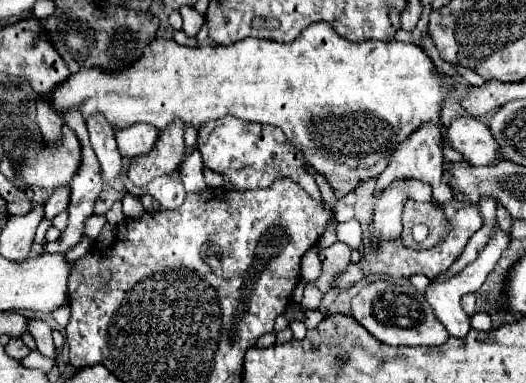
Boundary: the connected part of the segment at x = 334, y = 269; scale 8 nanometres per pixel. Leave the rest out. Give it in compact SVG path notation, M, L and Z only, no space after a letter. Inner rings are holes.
M317 242L312 246L312 250L315 250L320 256L322 272L315 282L306 282L306 280L302 280L302 282L306 286L316 286L323 294L326 294L332 289L334 278L340 276L340 272L346 272L352 250L344 242L334 242L327 248L320 247Z

